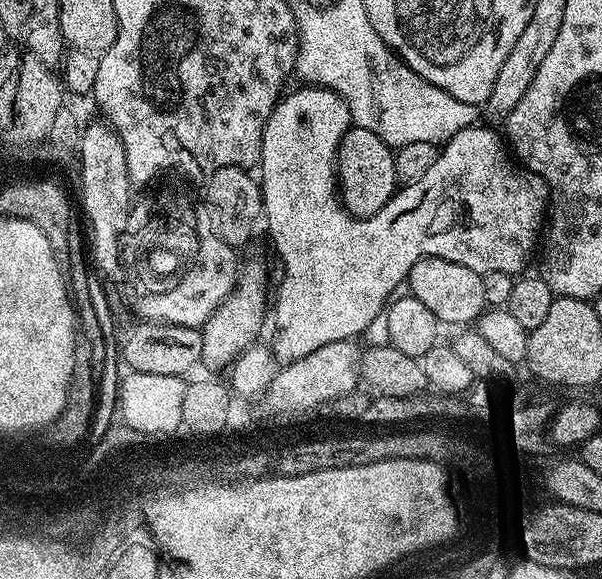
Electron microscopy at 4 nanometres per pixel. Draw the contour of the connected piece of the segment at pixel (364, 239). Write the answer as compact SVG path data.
M299 86L296 92L288 91L276 104L275 109L269 114L269 122L265 122L263 131L263 145L261 158L257 165L258 175L261 177L261 191L263 193L262 219L267 220L267 232L275 243L275 252L283 263L283 277L279 280L279 293L273 296L273 312L275 308L275 341L270 341L269 347L280 365L291 364L297 358L305 358L305 354L313 354L320 346L329 342L337 342L344 338L362 337L365 326L377 318L377 314L385 311L389 301L396 295L395 280L406 281L409 270L419 260L426 256L445 258L445 262L457 262L457 266L469 266L469 270L480 274L496 272L515 276L522 273L531 256L531 251L536 251L541 240L541 229L545 224L545 217L549 212L549 193L547 183L535 172L528 172L513 159L512 153L505 147L505 140L491 128L472 126L453 134L453 138L442 145L433 166L427 173L411 183L404 183L392 196L391 201L377 214L372 216L353 216L341 203L339 186L337 183L337 161L339 158L339 144L345 138L347 129L352 127L349 106L341 99L339 93L318 86Z

